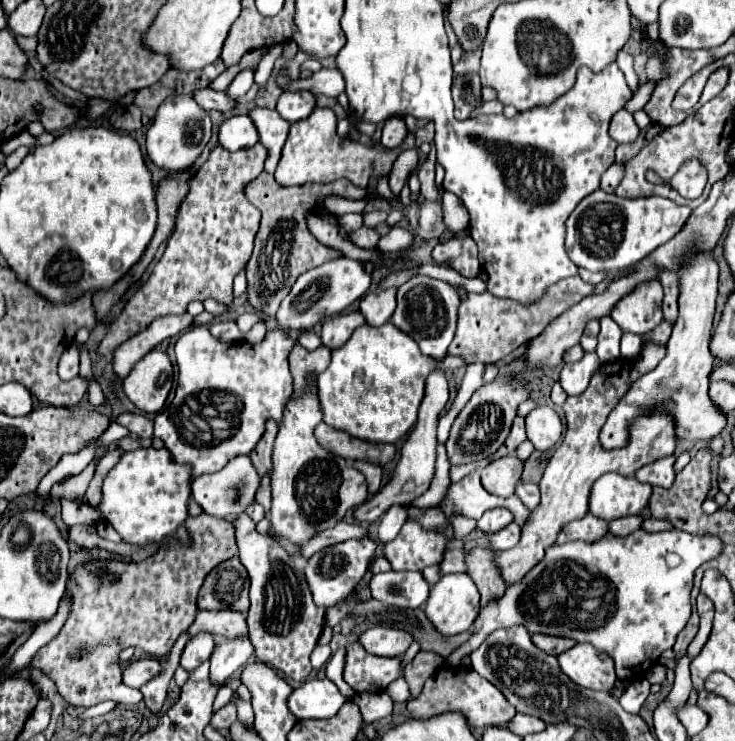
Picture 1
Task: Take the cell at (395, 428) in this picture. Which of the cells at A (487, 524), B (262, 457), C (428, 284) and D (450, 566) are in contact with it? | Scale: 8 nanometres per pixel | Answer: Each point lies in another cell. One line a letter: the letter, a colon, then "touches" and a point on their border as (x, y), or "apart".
A: apart
B: apart
C: touches (416, 343)
D: apart

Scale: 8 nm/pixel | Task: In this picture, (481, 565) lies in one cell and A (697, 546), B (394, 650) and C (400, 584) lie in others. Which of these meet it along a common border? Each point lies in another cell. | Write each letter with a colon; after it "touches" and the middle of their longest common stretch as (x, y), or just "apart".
A: touches (495, 597)
B: apart
C: apart

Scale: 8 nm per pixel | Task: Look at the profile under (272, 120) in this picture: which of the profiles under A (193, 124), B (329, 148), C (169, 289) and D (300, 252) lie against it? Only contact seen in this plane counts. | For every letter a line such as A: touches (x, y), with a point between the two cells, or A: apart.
A: apart
B: touches (282, 149)
C: touches (266, 154)
D: touches (268, 173)

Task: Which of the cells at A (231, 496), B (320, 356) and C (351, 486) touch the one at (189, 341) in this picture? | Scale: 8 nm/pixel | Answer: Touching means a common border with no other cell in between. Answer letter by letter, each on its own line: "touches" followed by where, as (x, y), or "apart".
A: touches (220, 468)
B: touches (289, 368)
C: touches (284, 406)

